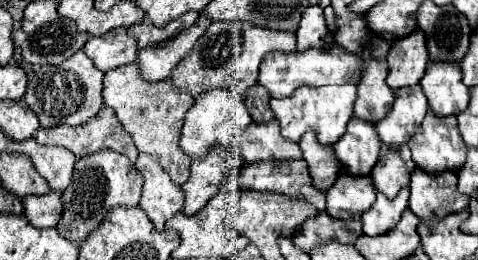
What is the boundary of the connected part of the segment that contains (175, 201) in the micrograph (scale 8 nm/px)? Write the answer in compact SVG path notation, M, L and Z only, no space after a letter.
M140 154L136 170L144 178L144 192L138 206L152 220L154 228L162 232L164 222L182 210L184 192L170 180L170 176L162 170L154 156Z

